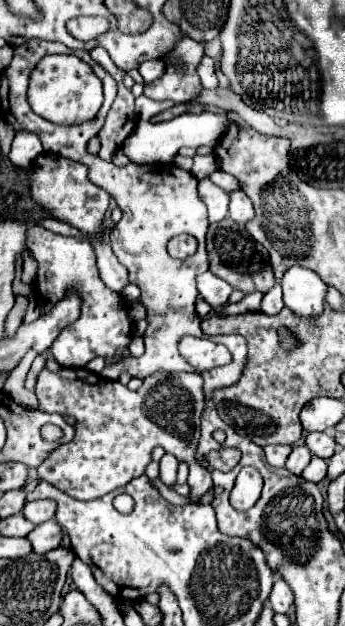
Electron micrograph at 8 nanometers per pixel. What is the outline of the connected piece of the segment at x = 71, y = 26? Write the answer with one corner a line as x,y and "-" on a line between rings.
80,16
68,22
68,30
72,36
80,38
80,40
92,40
100,34
104,34
108,30
108,22
98,18
98,16

